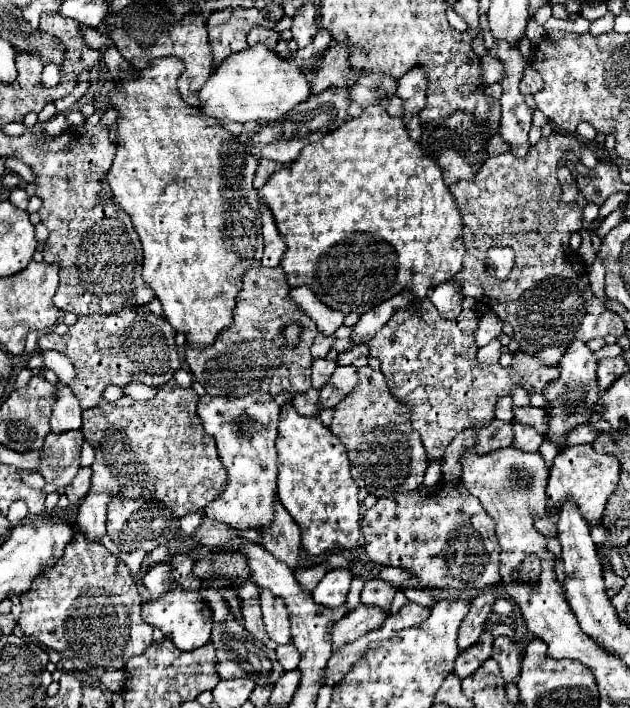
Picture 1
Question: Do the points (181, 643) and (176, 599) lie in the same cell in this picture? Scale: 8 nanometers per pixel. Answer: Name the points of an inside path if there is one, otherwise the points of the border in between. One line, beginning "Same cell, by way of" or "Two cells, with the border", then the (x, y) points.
Same cell, by way of (176, 621)

